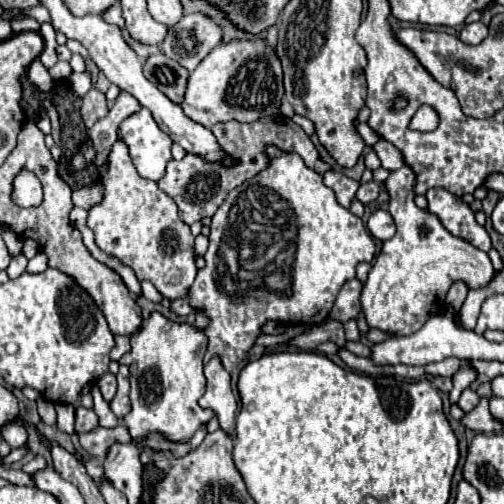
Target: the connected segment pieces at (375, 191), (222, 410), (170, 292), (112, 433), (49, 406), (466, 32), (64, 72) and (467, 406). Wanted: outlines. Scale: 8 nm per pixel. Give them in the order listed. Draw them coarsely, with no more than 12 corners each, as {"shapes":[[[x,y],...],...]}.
{"shapes":[[[362,182],[356,198],[374,202],[381,188],[376,182]],[[218,356],[206,366],[206,394],[198,400],[210,408],[228,436],[236,436],[236,400],[230,374]],[[122,140],[86,222],[106,254],[164,298],[196,278],[176,202]],[[124,426],[78,434],[80,446],[104,458],[114,442],[130,442]],[[38,398],[38,414],[44,424],[56,424],[54,404]],[[482,22],[466,24],[460,40],[480,44],[488,34]],[[56,62],[48,68],[54,80],[66,78],[72,68],[68,62]],[[466,388],[458,400],[464,412],[470,412],[480,402],[480,396]]]}

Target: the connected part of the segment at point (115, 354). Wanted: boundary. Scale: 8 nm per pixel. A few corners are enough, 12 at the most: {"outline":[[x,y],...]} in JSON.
{"outline":[[116,336],[116,346],[110,352],[112,360],[130,350],[128,336]]}

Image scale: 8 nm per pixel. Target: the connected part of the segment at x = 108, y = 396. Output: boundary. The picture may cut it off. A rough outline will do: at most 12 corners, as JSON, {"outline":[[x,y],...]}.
{"outline":[[112,372],[96,380],[104,400],[110,402],[116,394],[116,376]]}

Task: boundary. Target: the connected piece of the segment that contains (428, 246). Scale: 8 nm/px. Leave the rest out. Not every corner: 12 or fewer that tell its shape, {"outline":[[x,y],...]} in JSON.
{"outline":[[402,166],[384,182],[396,234],[362,290],[368,326],[418,332],[456,280],[488,286],[486,252],[416,206]]}

